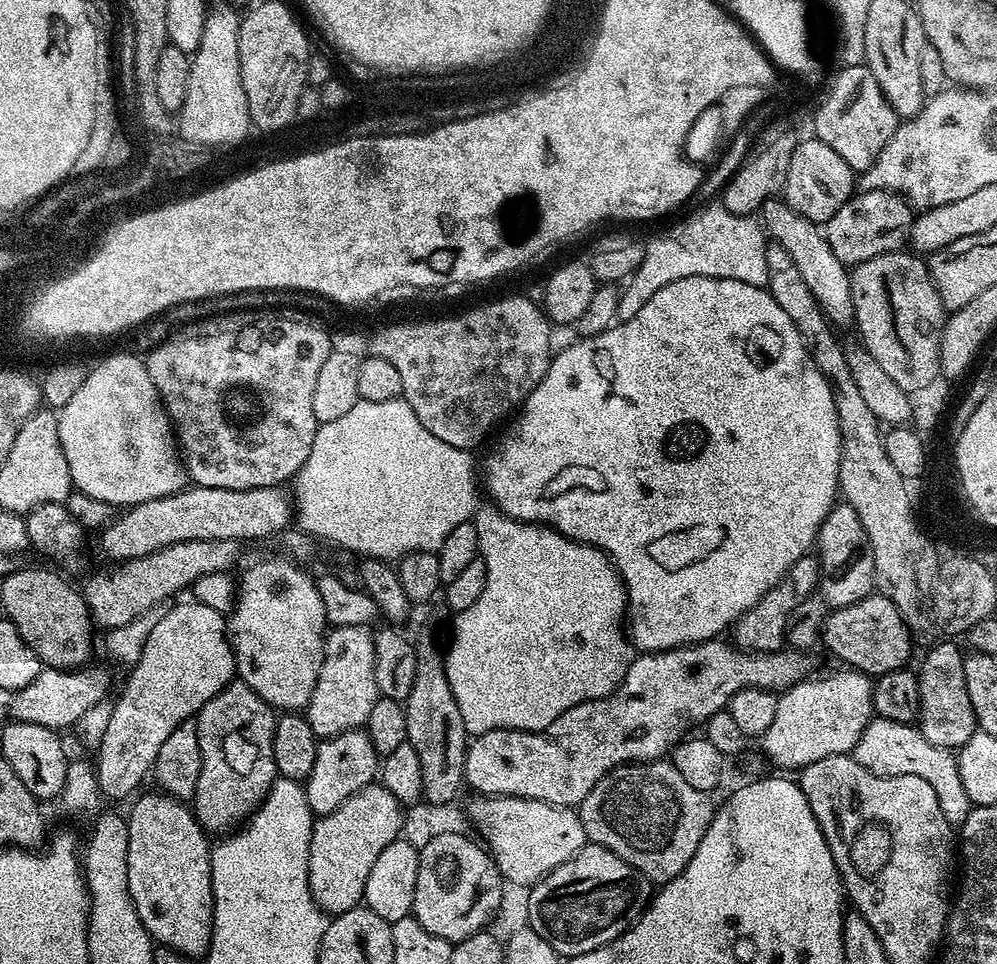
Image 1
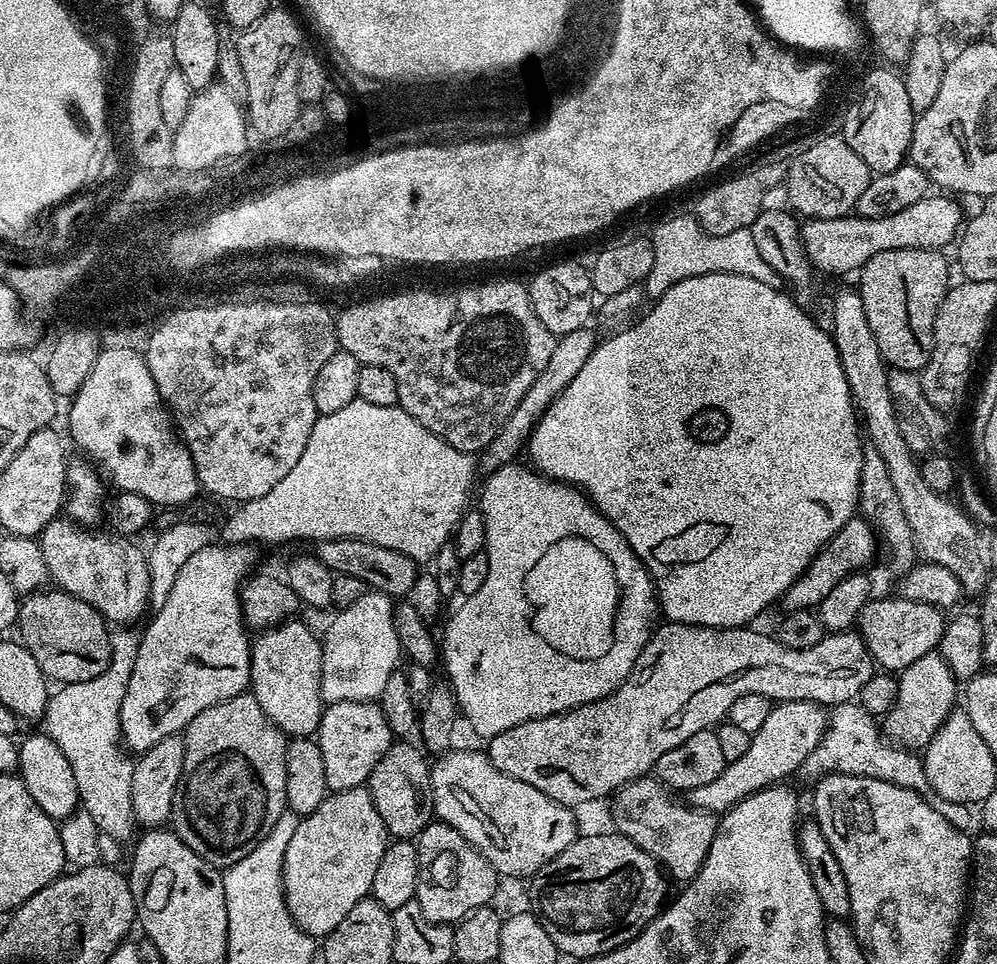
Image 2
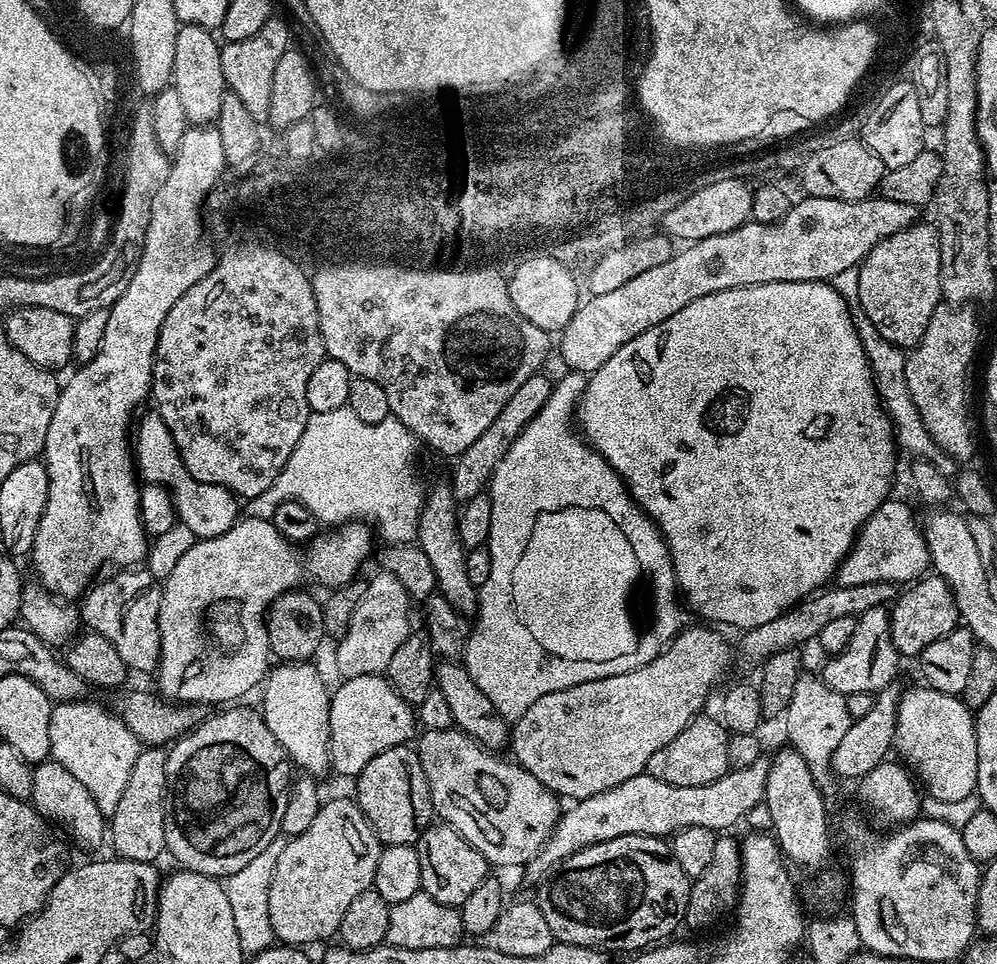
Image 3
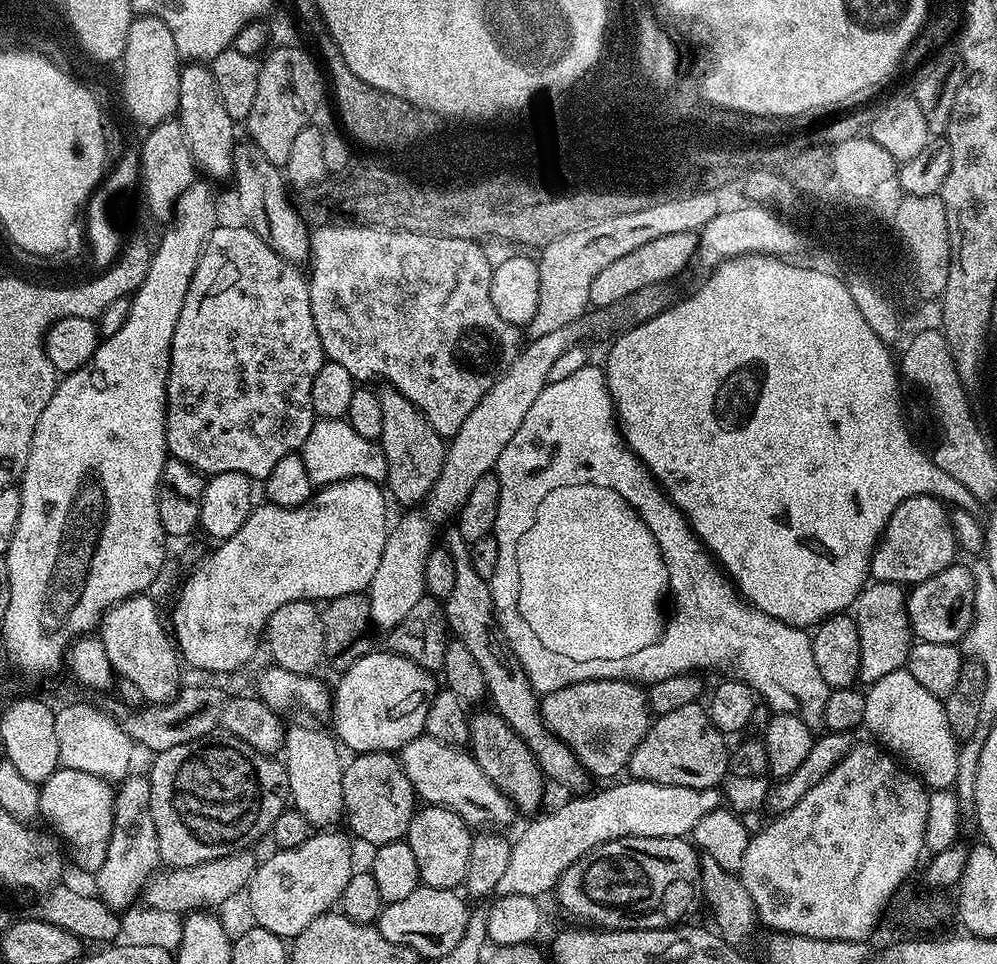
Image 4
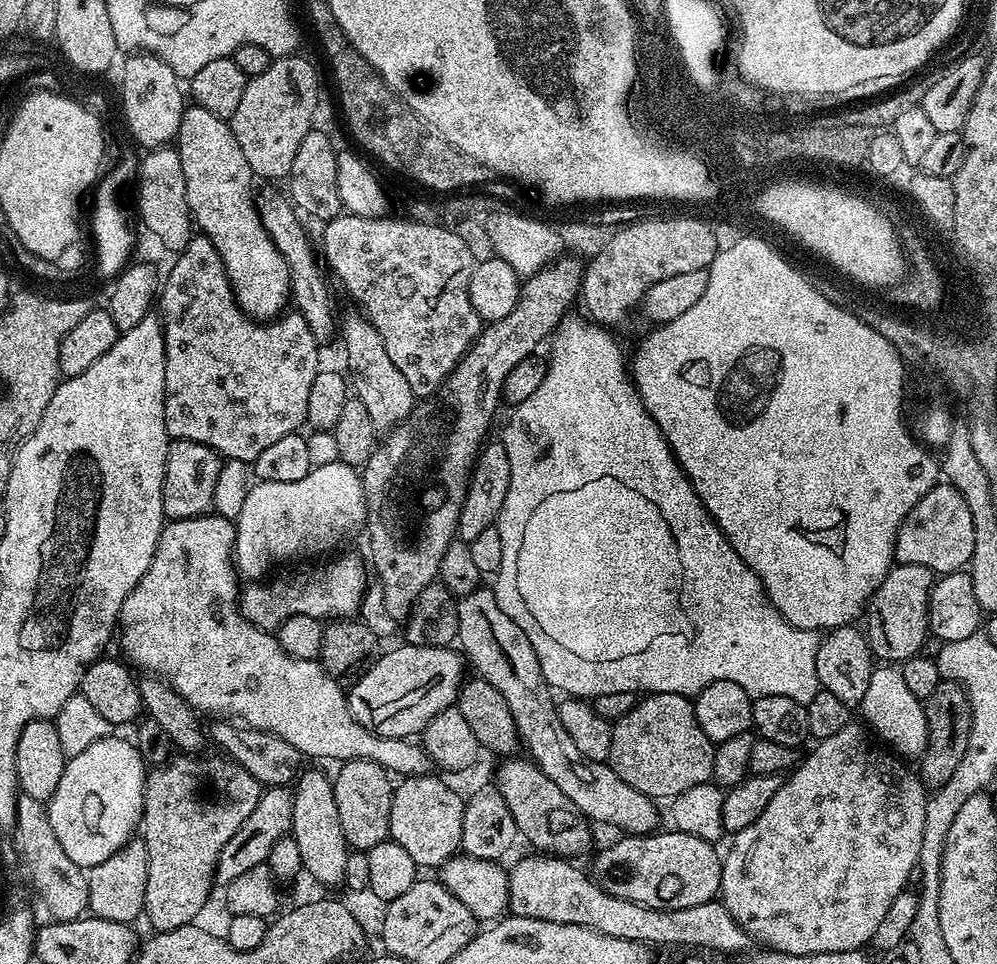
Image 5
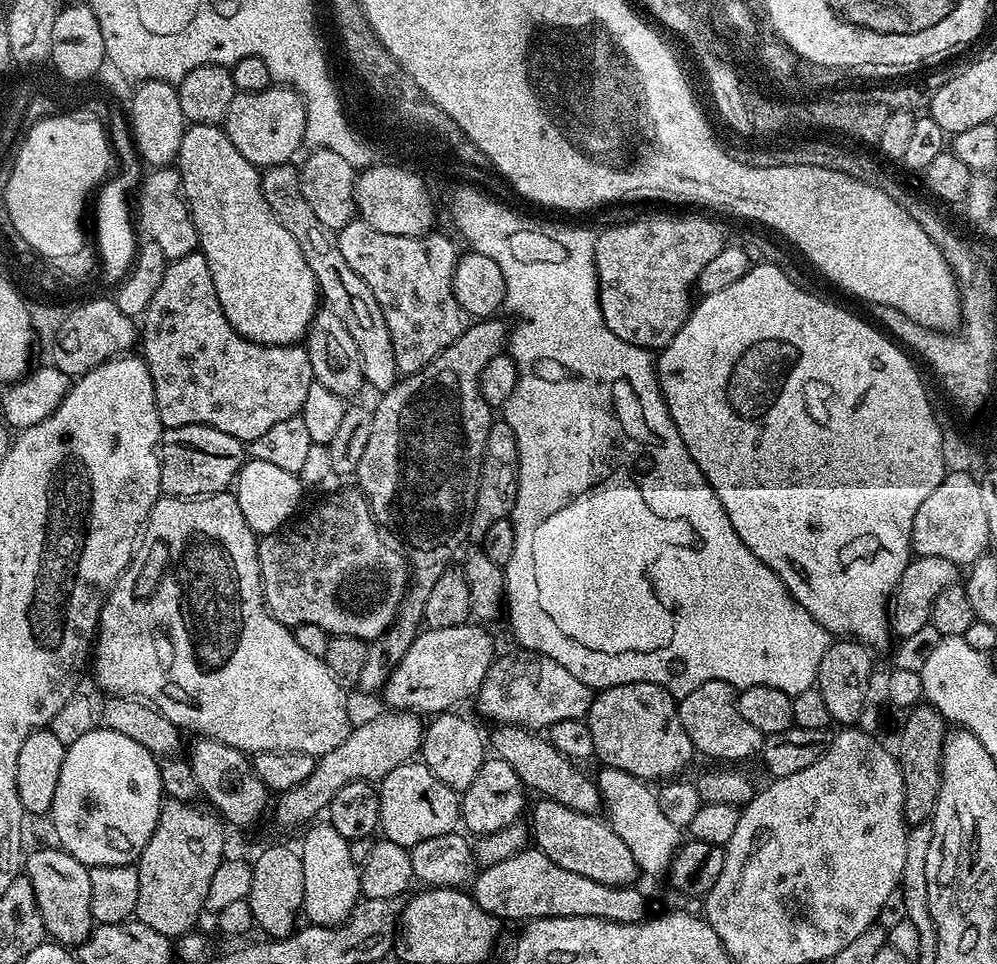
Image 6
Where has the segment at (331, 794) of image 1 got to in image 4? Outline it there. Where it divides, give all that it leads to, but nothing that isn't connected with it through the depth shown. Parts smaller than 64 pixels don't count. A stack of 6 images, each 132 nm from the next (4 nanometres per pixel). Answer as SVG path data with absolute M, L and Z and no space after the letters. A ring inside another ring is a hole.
M373 650L358 658L339 680L330 704L330 721L337 741L345 749L348 747L349 753L395 753L424 732L426 713L436 697L438 680L422 666L396 652Z

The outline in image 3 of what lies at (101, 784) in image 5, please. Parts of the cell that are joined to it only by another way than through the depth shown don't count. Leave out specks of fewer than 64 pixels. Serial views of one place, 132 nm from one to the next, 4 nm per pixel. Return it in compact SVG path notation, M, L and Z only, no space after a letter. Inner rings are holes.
M49 758L43 764L35 765L32 773L34 790L30 803L45 820L55 825L69 841L72 839L74 843L81 844L84 848L92 848L103 840L105 843L106 817L102 810L98 810L94 798L90 798L90 790L86 790L86 786L82 786L82 782L78 782L78 778L74 778L74 774L66 770L66 766Z

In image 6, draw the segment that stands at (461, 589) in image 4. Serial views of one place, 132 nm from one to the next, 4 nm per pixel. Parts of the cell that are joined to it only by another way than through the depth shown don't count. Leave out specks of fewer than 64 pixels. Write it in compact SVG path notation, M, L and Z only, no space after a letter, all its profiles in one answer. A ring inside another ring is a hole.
M607 766L599 769L594 779L602 801L602 812L608 825L626 842L630 854L634 854L634 862L641 873L648 876L669 875L672 859L682 843L682 830L674 826L662 814L662 806L658 806L656 792L645 781L639 780L634 774L626 774L626 770L618 770Z

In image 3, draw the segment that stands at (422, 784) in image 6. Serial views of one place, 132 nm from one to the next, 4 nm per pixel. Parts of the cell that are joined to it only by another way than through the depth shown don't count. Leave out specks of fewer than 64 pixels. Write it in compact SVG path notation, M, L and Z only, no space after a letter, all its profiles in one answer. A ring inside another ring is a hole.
M433 823L420 835L420 840L414 847L422 866L421 889L438 902L453 906L464 904L466 898L470 898L470 894L478 890L480 883L489 879L490 865L487 858L474 850L474 846L470 846L470 842L462 838L462 834L458 834L446 823Z

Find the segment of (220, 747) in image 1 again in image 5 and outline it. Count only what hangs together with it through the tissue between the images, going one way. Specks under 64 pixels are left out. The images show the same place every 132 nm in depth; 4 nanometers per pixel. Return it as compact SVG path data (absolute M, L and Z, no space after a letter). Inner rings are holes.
M176 754L167 763L153 767L144 782L144 814L142 817L142 839L146 854L150 854L150 870L146 873L146 902L144 916L153 924L156 932L178 930L193 923L198 910L213 895L214 877L218 854L222 846L238 834L238 826L250 818L262 786L253 776L246 774L242 766L223 755Z

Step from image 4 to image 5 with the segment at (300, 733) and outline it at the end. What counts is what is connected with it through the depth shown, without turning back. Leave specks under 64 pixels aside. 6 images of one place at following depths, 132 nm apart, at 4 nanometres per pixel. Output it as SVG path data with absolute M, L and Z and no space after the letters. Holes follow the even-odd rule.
M301 771L292 792L294 818L290 835L298 842L302 853L303 871L309 872L320 884L343 885L346 874L346 858L350 851L342 834L342 822L338 818L338 806L334 803L332 780L324 772Z

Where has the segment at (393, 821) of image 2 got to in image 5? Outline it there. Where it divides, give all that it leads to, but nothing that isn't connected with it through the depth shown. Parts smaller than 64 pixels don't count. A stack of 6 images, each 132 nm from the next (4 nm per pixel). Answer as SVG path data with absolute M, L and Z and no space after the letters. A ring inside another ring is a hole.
M345 760L337 768L340 769L336 776L334 772L332 789L334 803L338 806L338 818L342 822L342 834L349 849L367 852L378 846L378 842L389 839L393 777L388 769L369 760Z

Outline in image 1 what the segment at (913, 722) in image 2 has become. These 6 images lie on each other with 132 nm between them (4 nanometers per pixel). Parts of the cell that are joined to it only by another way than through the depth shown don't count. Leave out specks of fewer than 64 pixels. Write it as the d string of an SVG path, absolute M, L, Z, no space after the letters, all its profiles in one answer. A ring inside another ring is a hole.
M950 641L936 644L924 656L918 667L920 682L920 733L934 746L958 750L978 730L974 706L970 706L970 693L966 691L965 653Z

